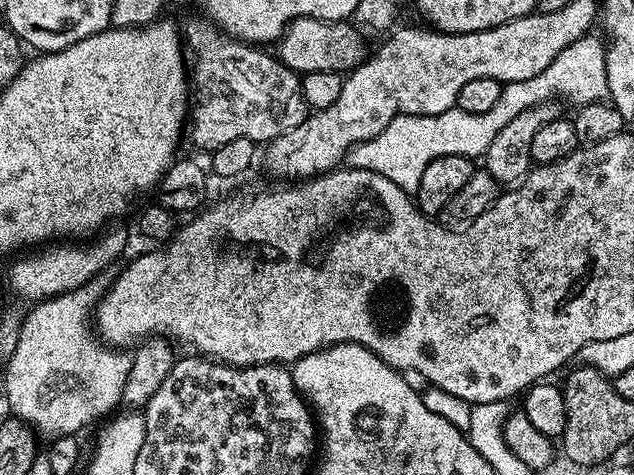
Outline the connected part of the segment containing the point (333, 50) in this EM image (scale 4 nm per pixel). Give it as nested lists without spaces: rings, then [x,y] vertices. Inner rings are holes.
[[[301,16],[285,27],[285,33],[275,44],[275,55],[292,72],[304,74],[315,70],[331,70],[348,74],[367,58],[365,40],[360,28],[343,20],[320,20]]]

